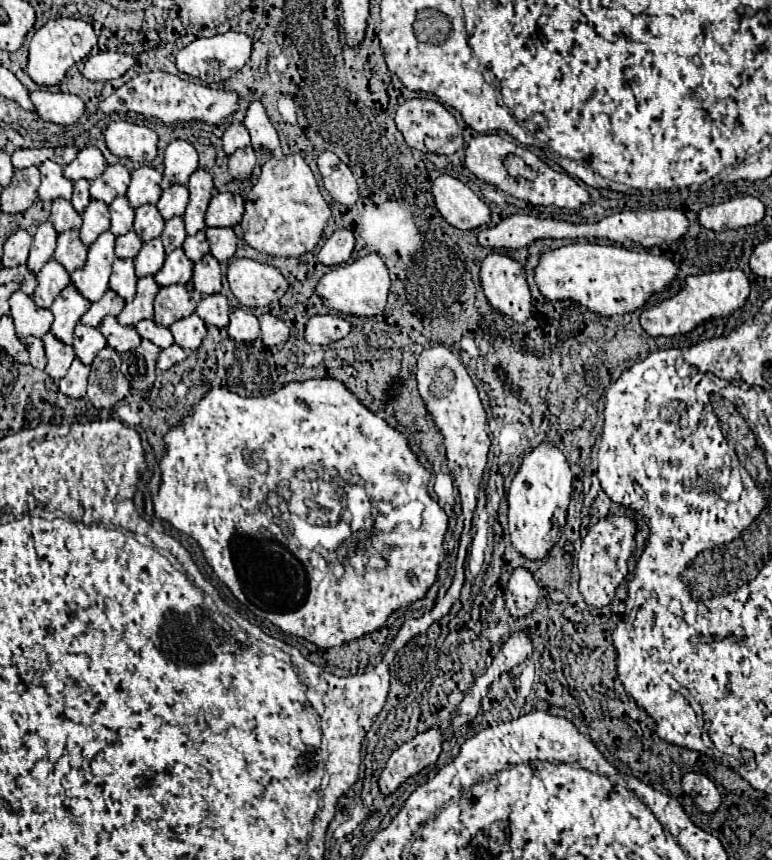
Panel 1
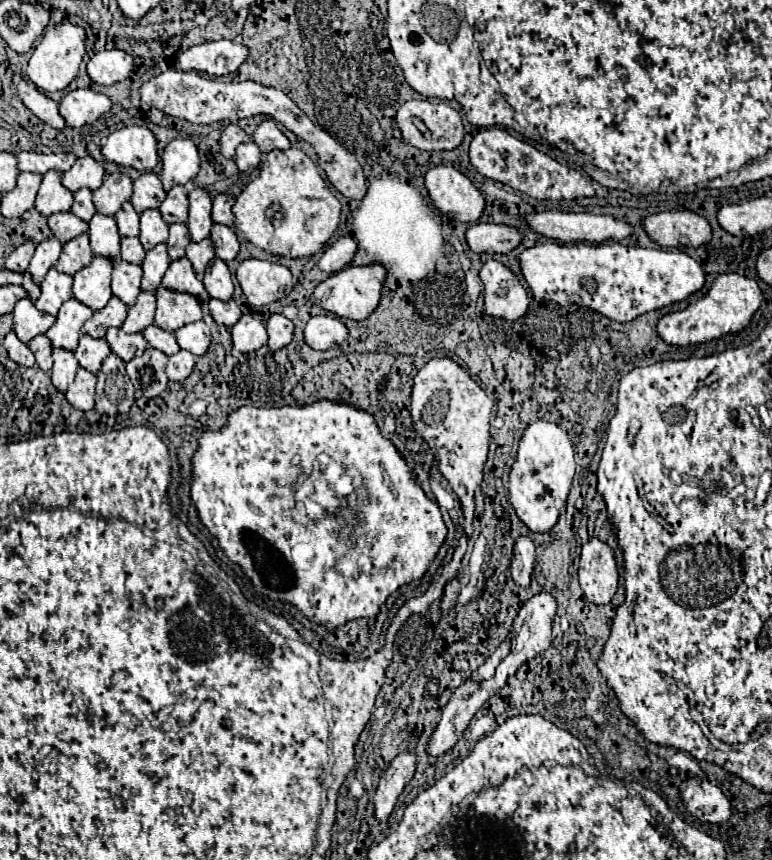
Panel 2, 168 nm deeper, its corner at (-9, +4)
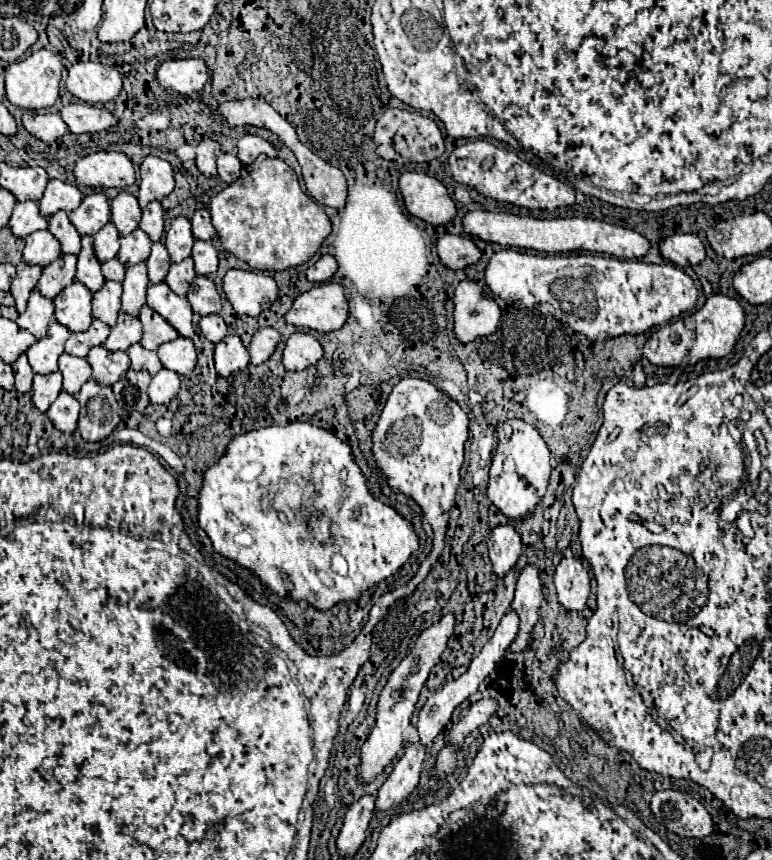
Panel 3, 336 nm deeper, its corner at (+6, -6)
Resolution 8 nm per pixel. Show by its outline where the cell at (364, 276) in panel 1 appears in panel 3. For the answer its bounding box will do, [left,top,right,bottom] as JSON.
[285,282,349,332]

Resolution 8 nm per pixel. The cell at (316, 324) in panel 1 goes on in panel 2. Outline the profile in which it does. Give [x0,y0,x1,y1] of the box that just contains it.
[304,316,348,350]

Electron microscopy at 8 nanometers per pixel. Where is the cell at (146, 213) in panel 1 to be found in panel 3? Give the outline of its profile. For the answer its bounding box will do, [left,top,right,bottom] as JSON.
[119,228,151,266]

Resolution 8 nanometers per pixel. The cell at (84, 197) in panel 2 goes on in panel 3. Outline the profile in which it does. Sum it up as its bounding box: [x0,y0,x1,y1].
[49,210,81,254]

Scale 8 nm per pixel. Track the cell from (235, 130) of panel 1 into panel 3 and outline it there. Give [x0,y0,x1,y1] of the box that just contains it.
[195,138,221,176]

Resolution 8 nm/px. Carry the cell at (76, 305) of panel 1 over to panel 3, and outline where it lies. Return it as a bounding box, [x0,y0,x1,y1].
[27,320,71,374]

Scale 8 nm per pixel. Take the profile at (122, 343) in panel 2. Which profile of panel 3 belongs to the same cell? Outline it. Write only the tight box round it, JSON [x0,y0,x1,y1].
[87,346,129,386]

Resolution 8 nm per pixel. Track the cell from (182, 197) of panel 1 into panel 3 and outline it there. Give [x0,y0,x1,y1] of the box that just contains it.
[139,200,165,242]

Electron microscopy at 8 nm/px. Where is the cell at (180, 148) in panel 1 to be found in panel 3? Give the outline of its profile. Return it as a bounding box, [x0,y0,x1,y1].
[137,156,173,208]

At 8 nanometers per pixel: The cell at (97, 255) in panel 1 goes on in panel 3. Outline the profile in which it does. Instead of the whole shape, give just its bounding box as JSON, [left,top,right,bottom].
[55,280,91,332]

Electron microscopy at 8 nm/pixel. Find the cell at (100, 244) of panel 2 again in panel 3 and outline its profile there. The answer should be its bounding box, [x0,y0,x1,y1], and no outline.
[77,236,105,292]

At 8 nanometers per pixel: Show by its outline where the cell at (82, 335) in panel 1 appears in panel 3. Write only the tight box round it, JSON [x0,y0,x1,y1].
[59,352,91,396]

